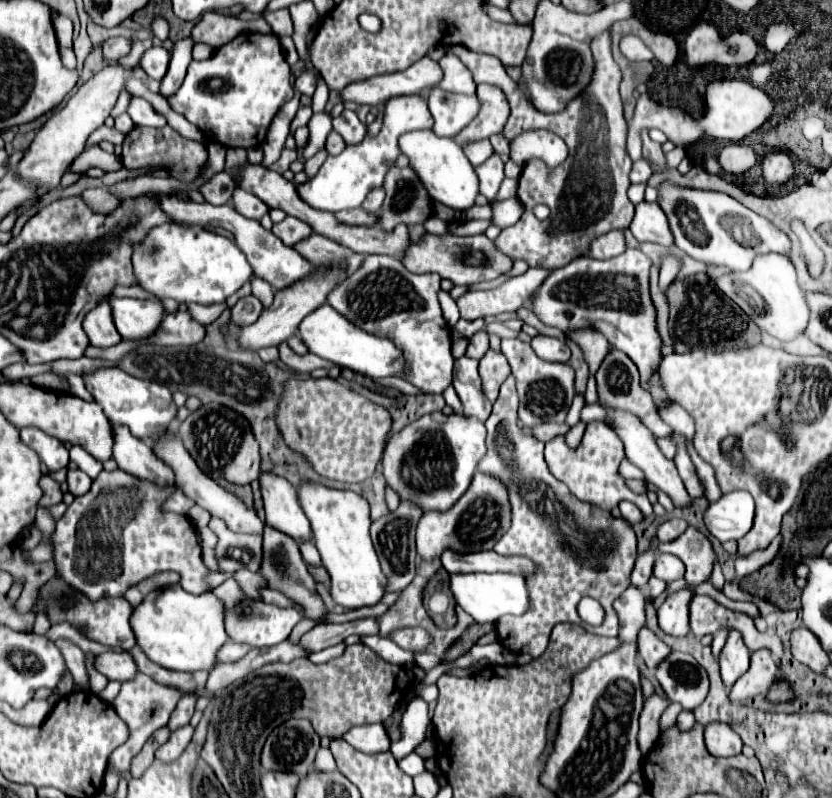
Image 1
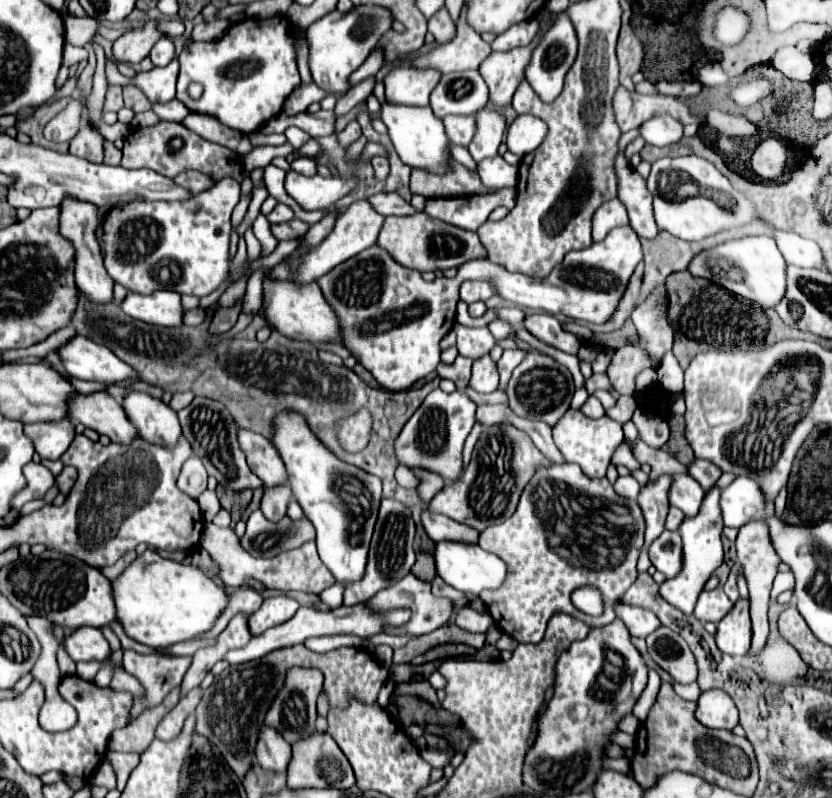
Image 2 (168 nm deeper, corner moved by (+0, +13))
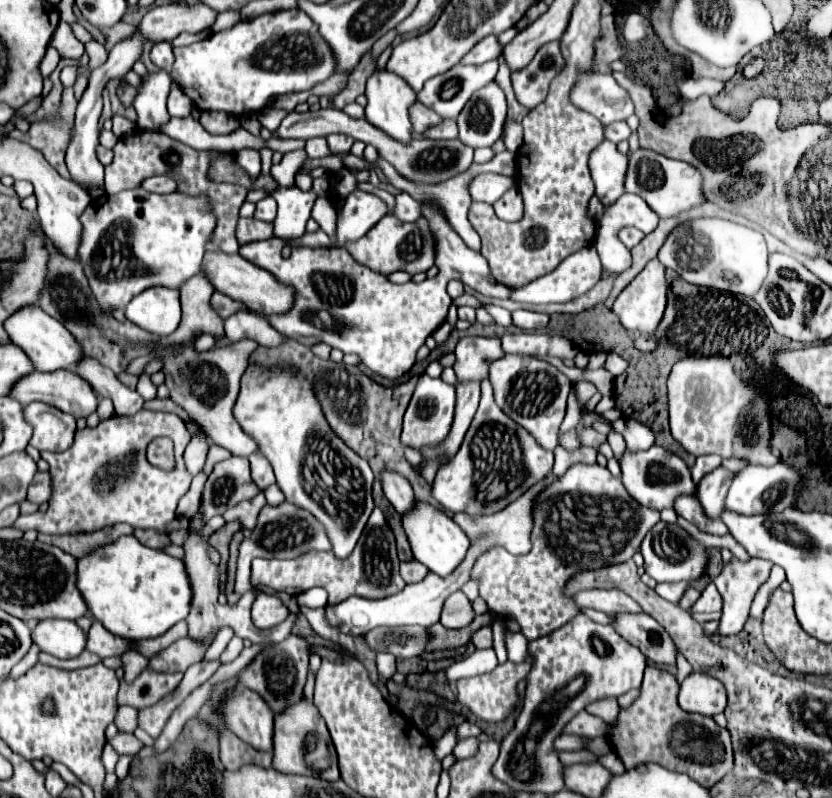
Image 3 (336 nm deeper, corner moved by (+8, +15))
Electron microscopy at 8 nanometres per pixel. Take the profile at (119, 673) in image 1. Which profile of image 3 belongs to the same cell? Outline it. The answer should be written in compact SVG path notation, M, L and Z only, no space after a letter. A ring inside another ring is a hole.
M39 620L31 638L43 652L57 658L79 656L87 642L87 634L73 620Z

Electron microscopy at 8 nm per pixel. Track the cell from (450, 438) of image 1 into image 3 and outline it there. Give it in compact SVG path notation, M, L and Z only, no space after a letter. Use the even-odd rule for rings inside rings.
M421 374L419 382L417 382L417 388L413 392L413 398L407 406L405 418L403 418L401 442L405 446L413 446L413 448L439 444L451 428L453 408L455 408L455 386L445 384L441 378L431 378L427 374Z

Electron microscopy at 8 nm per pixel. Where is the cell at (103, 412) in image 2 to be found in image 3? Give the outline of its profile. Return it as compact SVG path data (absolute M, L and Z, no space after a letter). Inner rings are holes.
M35 370L35 372L31 372L31 376L23 376L23 380L19 380L19 384L15 384L15 388L11 388L9 396L19 400L23 406L27 406L31 402L45 402L75 418L87 418L91 412L97 410L97 404L99 404L91 384L85 382L81 376L77 376L71 370L63 370L63 372L37 372Z

